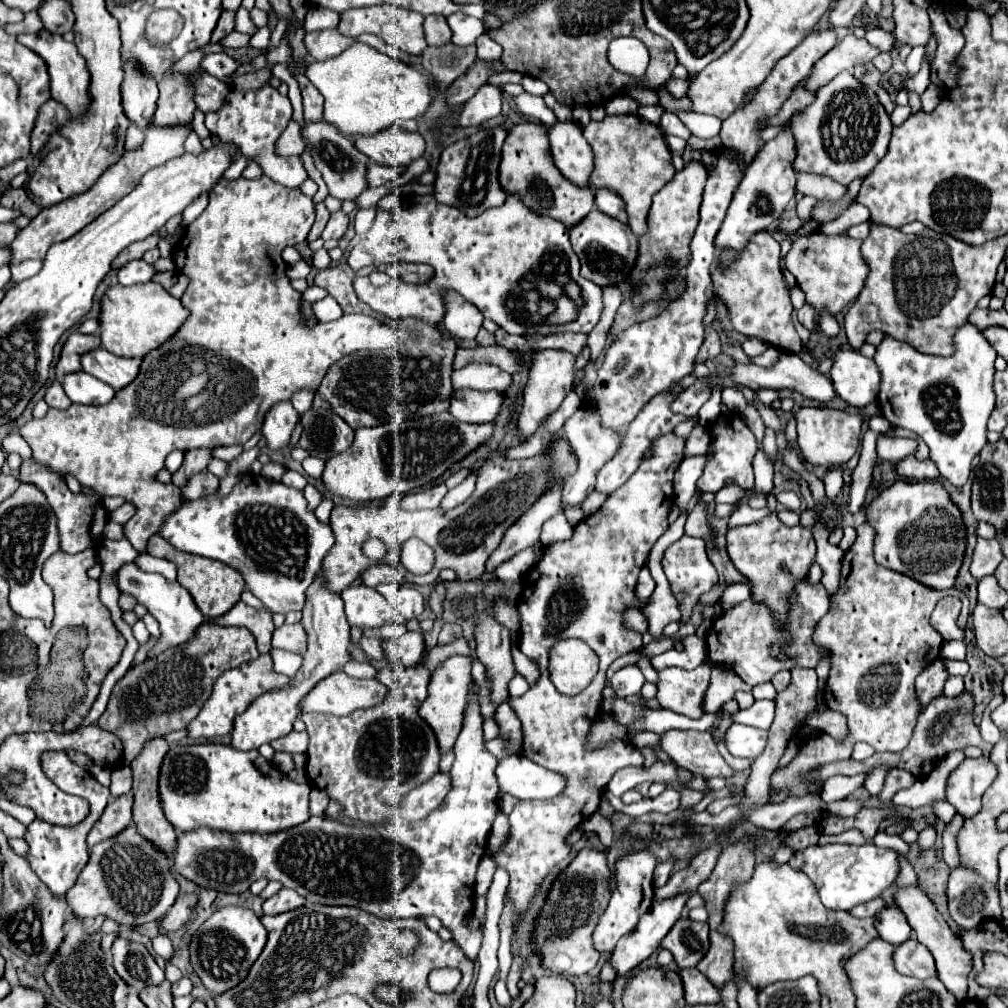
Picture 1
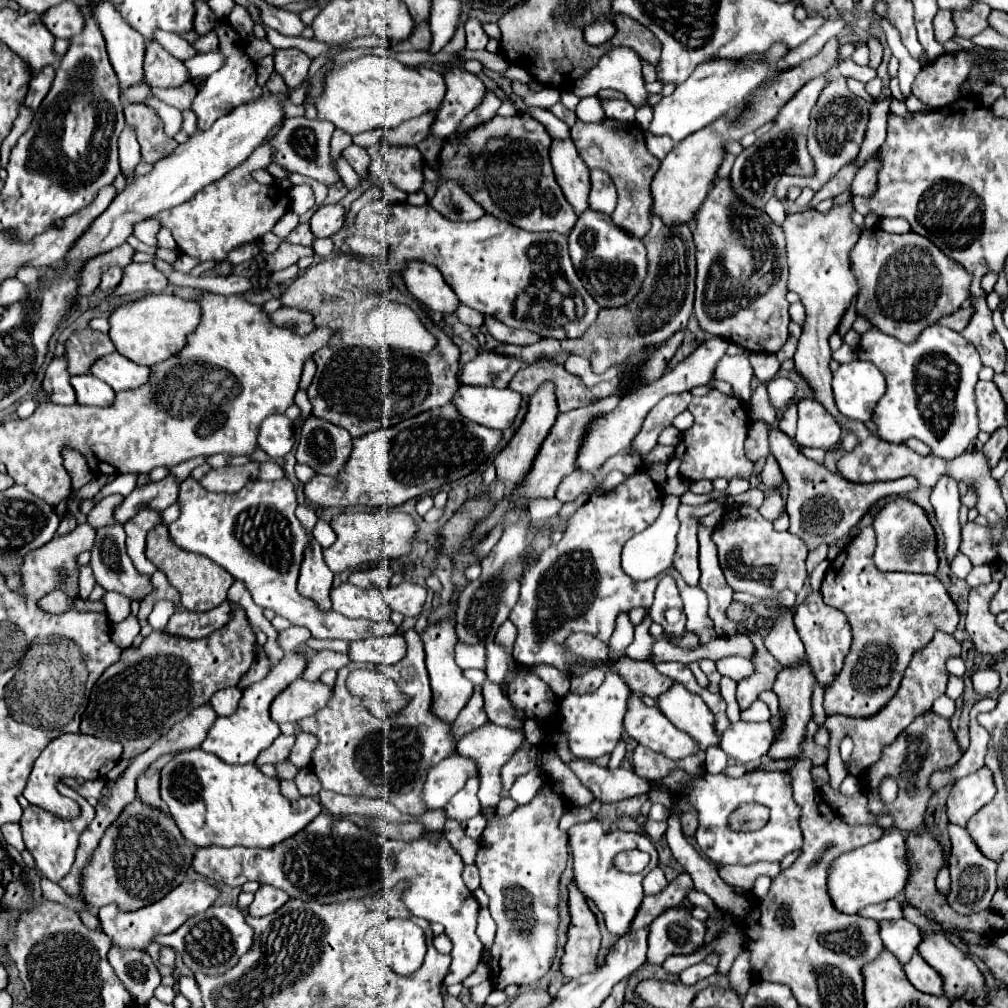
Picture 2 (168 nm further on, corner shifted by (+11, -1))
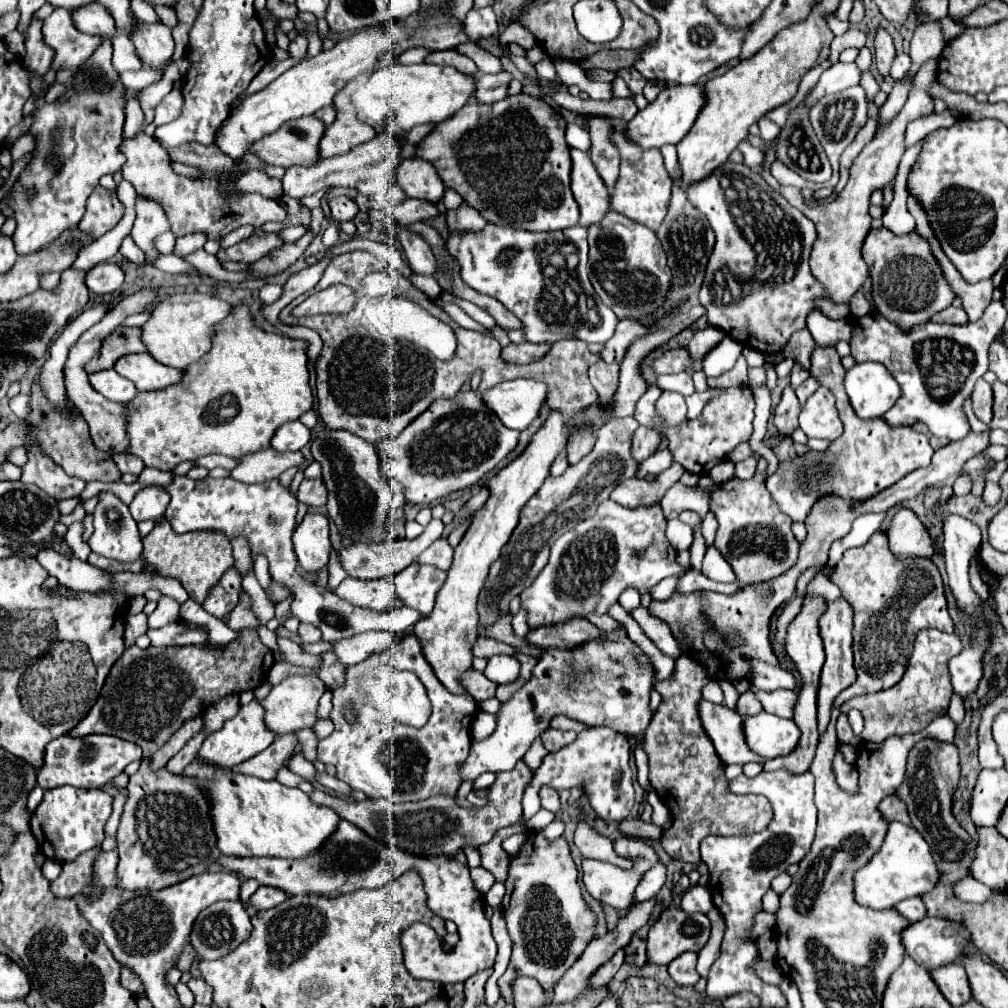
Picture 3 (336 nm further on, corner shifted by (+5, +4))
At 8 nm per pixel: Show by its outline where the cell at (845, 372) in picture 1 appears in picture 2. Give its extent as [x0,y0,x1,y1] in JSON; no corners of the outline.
[832,361,884,421]

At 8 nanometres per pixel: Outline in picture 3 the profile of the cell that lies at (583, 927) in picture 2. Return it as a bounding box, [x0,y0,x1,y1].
[590,949,625,988]

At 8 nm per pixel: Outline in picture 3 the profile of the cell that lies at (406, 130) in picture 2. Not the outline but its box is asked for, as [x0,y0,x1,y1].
[282,134,400,198]

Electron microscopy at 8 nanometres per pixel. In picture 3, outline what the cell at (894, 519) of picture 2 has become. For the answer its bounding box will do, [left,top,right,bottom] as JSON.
[888,508,934,558]

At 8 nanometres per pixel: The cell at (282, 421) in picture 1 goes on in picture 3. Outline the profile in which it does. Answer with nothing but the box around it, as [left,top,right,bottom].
[270,422,312,452]

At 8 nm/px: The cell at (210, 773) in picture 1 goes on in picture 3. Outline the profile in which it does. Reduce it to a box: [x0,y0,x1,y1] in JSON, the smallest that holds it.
[184,760,340,858]

